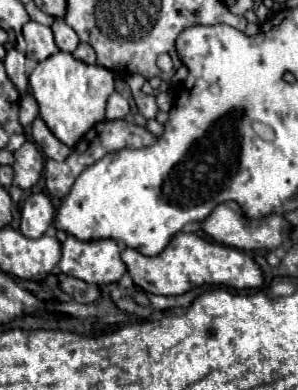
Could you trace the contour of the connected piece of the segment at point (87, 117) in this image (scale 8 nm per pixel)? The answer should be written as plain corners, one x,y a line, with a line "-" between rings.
59,51
49,59
37,63
29,75
31,93
39,105
41,119
67,147
73,147
95,123
105,119
105,103
115,91
113,81
115,79
111,71
97,65
87,65
67,51

